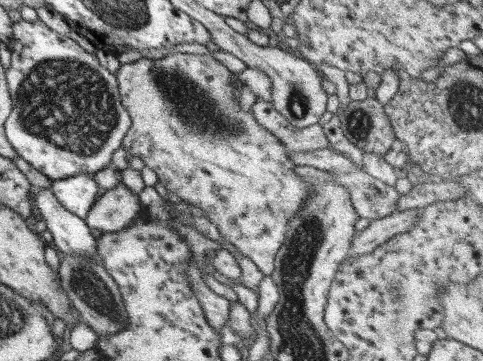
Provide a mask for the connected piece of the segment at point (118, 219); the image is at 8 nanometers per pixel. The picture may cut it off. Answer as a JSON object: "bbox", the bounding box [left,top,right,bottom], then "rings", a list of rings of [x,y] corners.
{"bbox":[84,181,140,234],"rings":[[[120,181],[115,188],[99,193],[84,222],[88,230],[99,230],[103,234],[119,232],[131,226],[140,207],[137,195],[131,194]]]}

